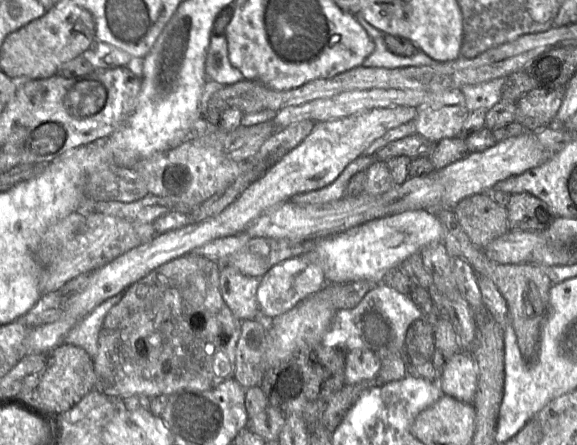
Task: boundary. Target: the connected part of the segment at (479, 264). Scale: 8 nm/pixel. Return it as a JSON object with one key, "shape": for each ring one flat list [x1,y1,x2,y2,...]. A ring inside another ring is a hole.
{"shape":[[477,246,471,252,464,252,464,257,478,275,489,278,498,287,508,306,510,320,517,335,523,357,532,361,537,353,541,327,549,312,549,291,553,283,546,274,546,268,539,264,501,264,492,261]]}

